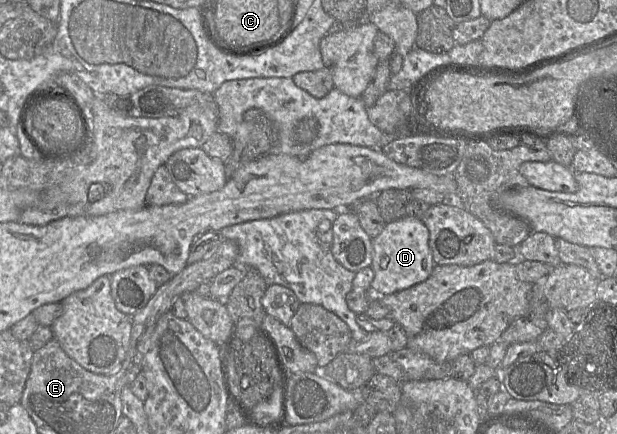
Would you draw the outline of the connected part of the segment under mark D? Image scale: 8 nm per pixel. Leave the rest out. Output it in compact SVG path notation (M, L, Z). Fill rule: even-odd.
M406 217L387 223L372 244L374 278L370 290L377 295L389 295L419 284L431 275L435 267L429 230L419 218Z

